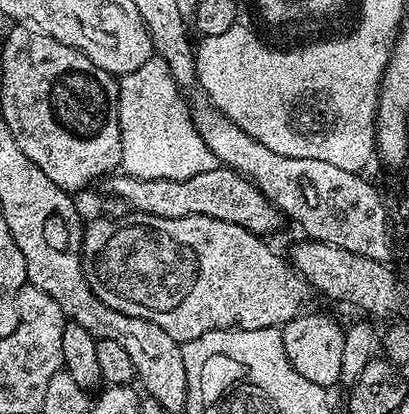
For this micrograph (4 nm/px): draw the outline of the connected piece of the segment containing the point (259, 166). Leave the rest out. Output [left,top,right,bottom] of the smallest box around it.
[191,102,392,262]

